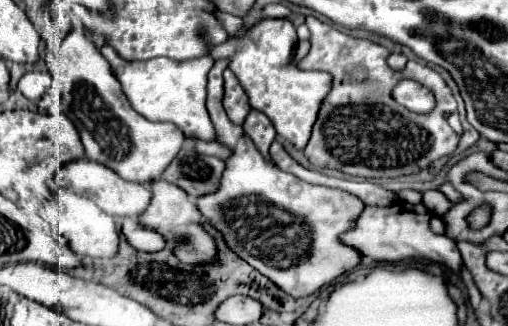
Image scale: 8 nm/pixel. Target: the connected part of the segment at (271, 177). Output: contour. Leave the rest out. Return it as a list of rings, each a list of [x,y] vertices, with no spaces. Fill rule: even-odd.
[[[215,60],[215,66],[209,72],[207,110],[217,130],[217,140],[229,146],[233,150],[233,156],[225,162],[227,168],[223,172],[221,188],[215,194],[197,198],[197,206],[203,212],[205,220],[211,220],[213,226],[219,232],[223,232],[225,242],[237,256],[249,262],[257,272],[267,276],[271,282],[275,282],[275,286],[279,286],[289,296],[293,298],[309,296],[317,292],[321,286],[339,278],[343,272],[353,270],[357,264],[361,264],[361,254],[353,246],[339,242],[339,238],[341,234],[351,230],[351,226],[355,226],[355,218],[359,218],[359,214],[363,212],[363,202],[345,190],[329,188],[329,186],[313,186],[309,182],[295,178],[293,174],[279,170],[275,164],[265,162],[259,150],[255,148],[255,144],[251,142],[251,138],[243,134],[241,126],[235,126],[233,122],[229,122],[221,106],[221,100],[223,100],[223,76],[221,74],[225,68],[227,68],[227,60]]]

